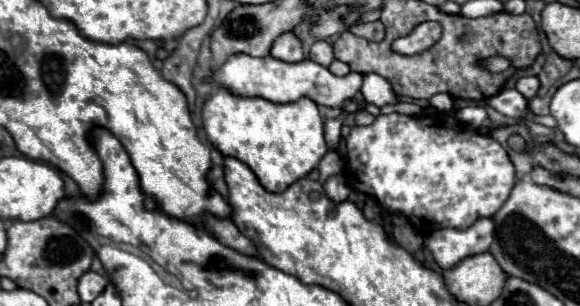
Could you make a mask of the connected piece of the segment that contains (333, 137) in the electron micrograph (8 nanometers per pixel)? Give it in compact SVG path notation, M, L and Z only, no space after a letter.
M339 119L327 120L325 122L325 140L329 150L337 149L341 139L341 126L342 123Z

